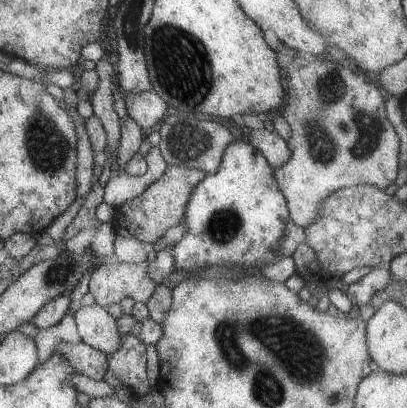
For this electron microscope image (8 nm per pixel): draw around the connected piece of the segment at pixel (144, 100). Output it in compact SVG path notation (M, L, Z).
M153 89L142 94L130 94L125 96L126 109L129 116L134 118L134 122L140 128L150 131L160 120L171 111L170 107Z

